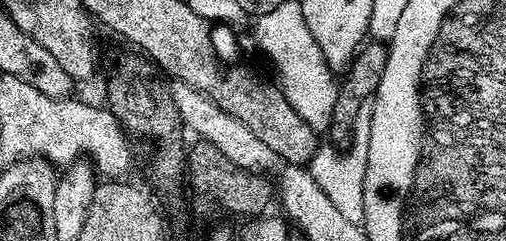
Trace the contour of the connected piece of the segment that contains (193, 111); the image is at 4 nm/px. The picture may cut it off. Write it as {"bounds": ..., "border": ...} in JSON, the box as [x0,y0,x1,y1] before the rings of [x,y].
{"bounds":[169,82,280,173],"border":[[[171,82],[169,89],[172,93],[172,101],[176,101],[176,109],[180,109],[185,130],[195,131],[204,142],[211,143],[219,151],[215,152],[227,164],[255,173],[271,173],[270,171],[280,167],[278,155],[272,153],[272,149],[268,149],[268,145],[264,145],[264,141],[260,141],[260,137],[256,137],[256,133],[252,133],[252,129],[248,129],[244,121],[236,121],[232,113],[224,113],[224,109],[220,109],[216,101],[212,101],[187,83]]]}

